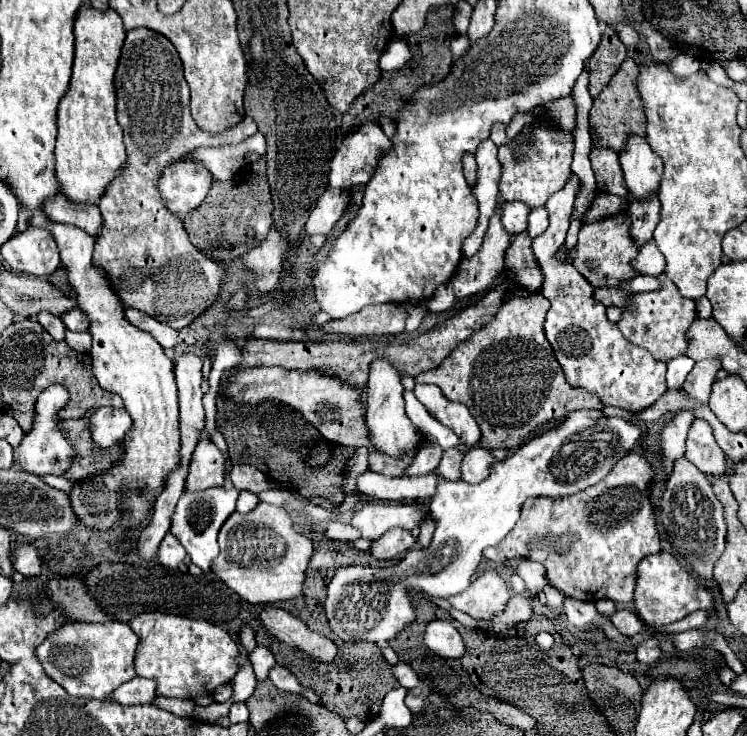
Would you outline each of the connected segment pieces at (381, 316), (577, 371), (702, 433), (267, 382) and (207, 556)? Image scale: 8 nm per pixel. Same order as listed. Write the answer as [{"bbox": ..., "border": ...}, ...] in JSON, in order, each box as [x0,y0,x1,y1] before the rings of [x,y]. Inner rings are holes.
[{"bbox":[321,306,407,336],"border":[[[365,306],[363,310],[343,318],[331,320],[321,326],[327,334],[347,334],[347,336],[377,336],[377,334],[399,334],[405,330],[407,310],[403,306]]]},{"bbox":[533,174,667,412],"border":[[[571,174],[563,190],[547,200],[545,208],[549,210],[549,228],[533,240],[533,254],[545,276],[541,293],[551,300],[551,308],[545,320],[545,336],[553,346],[555,358],[571,386],[585,388],[605,406],[617,406],[635,412],[655,402],[667,390],[667,368],[663,362],[655,362],[647,350],[631,346],[619,334],[619,328],[605,316],[605,306],[591,298],[591,284],[569,262],[559,262],[555,258],[555,252],[565,243],[577,186],[579,178],[577,174]]]},{"bbox":[685,420,727,478],"border":[[[693,420],[687,434],[685,458],[707,476],[723,478],[727,474],[727,456],[717,446],[713,428],[707,420]]]},{"bbox":[227,366,413,476],"border":[[[259,366],[259,368],[245,368],[237,370],[227,378],[227,398],[237,404],[251,404],[257,406],[261,402],[273,400],[281,402],[297,412],[301,412],[327,440],[337,442],[341,446],[367,446],[369,448],[369,470],[383,474],[383,476],[401,476],[403,470],[413,462],[411,458],[387,458],[375,450],[367,442],[367,426],[365,426],[365,402],[357,390],[349,384],[339,382],[337,378],[323,376],[319,372],[299,372],[299,370],[285,370],[279,366]]]},{"bbox":[171,486,239,576],"border":[[[217,486],[217,488],[211,488],[211,490],[203,490],[199,494],[183,494],[181,500],[177,502],[175,514],[171,518],[171,532],[185,546],[185,550],[191,556],[193,564],[197,564],[207,576],[215,576],[215,572],[211,568],[211,562],[219,554],[217,532],[219,532],[219,526],[223,526],[223,522],[235,510],[237,496],[239,496],[237,488],[233,488],[233,486]]]}]

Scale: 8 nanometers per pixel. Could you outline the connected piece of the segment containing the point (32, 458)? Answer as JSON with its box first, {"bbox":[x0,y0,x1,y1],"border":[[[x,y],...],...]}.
{"bbox":[15,386,73,476],"border":[[[49,386],[45,392],[41,392],[39,400],[37,400],[37,420],[35,426],[29,434],[25,434],[21,446],[15,450],[15,462],[31,474],[57,474],[61,476],[69,466],[71,466],[71,458],[73,458],[73,450],[71,444],[65,440],[65,434],[57,428],[57,420],[55,414],[61,406],[65,406],[69,394],[63,386]]]}

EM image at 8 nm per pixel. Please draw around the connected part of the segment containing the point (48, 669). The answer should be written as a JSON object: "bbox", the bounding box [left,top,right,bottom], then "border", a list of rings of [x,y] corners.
{"bbox":[35,622,137,700],"border":[[[67,622],[35,648],[35,656],[43,664],[45,674],[61,684],[71,696],[105,700],[123,682],[135,678],[133,658],[137,642],[135,632],[125,622]]]}

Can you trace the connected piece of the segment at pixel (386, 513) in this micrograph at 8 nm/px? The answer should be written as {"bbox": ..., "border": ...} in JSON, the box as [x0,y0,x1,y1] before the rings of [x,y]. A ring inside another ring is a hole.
{"bbox":[351,504,423,540],"border":[[[365,504],[351,520],[361,532],[361,538],[375,540],[389,528],[405,528],[413,530],[423,520],[423,512],[419,512],[411,504]]]}

